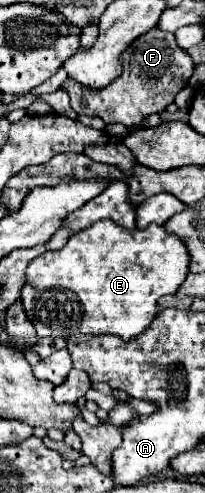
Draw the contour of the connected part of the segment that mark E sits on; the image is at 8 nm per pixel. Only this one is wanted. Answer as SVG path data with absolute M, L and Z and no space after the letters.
M100 220L88 230L70 236L64 248L46 252L26 268L26 284L22 288L22 306L34 324L38 338L70 338L74 334L118 334L124 340L144 332L156 318L156 302L160 296L176 294L188 276L188 252L184 242L168 234L164 226L148 226L144 230L126 230L112 220Z

